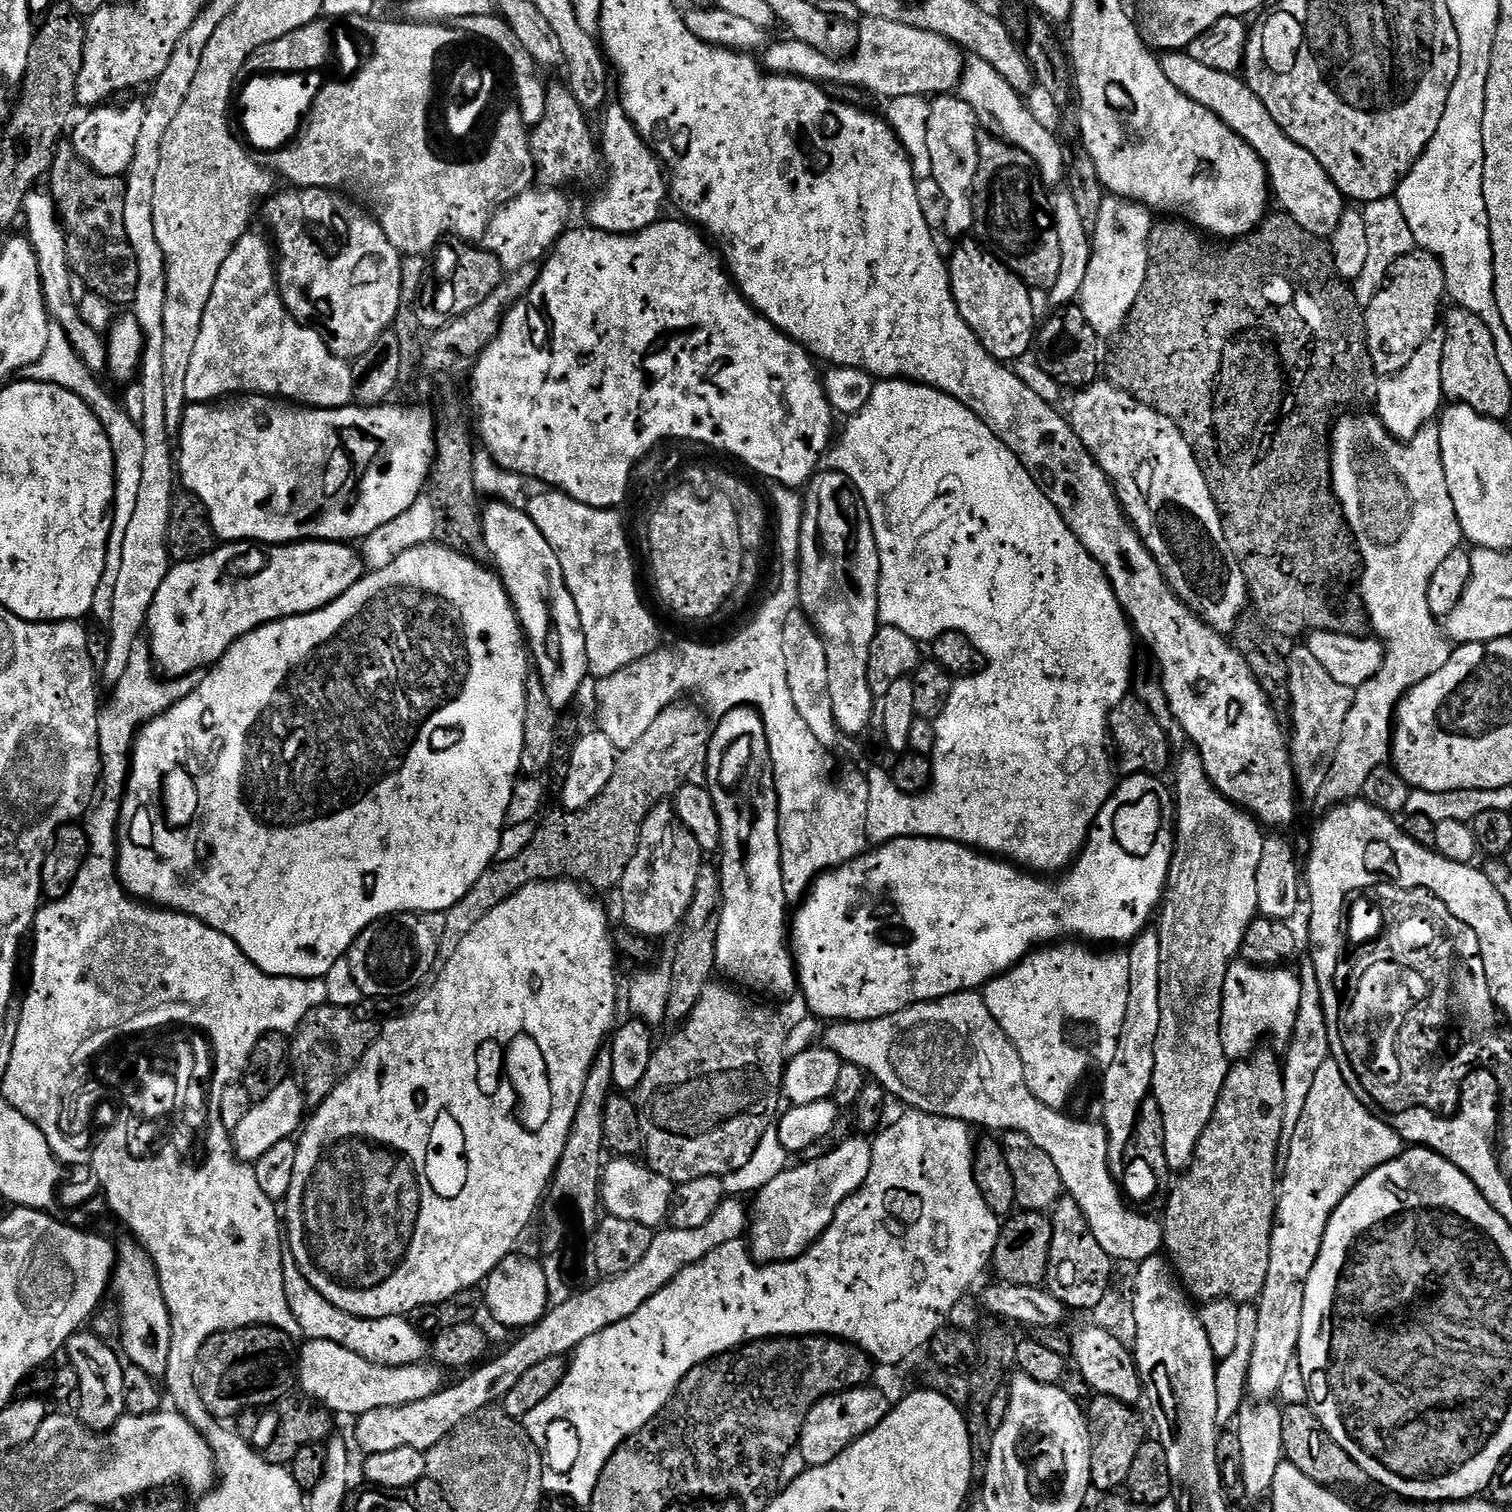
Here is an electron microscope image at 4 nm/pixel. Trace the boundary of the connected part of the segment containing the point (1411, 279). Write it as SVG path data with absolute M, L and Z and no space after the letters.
M1413 250L1405 254L1398 262L1394 262L1390 275L1384 281L1384 287L1377 290L1364 313L1364 329L1368 339L1368 349L1377 376L1381 378L1397 376L1406 366L1406 362L1410 362L1410 358L1414 358L1418 346L1422 346L1422 342L1426 342L1426 338L1430 338L1430 334L1437 331L1438 321L1442 316L1440 299L1445 299L1445 296L1444 268L1436 257L1428 255L1423 250Z

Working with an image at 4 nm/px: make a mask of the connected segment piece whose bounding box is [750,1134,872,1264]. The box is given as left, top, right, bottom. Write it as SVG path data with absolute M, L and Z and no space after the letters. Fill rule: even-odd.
M852 1134L849 1140L841 1142L837 1148L832 1148L829 1152L824 1152L821 1156L816 1156L813 1160L808 1160L805 1164L795 1166L789 1166L785 1168L782 1174L778 1174L778 1178L774 1178L774 1182L770 1182L766 1185L761 1192L755 1193L754 1200L756 1200L756 1212L754 1208L754 1219L750 1224L750 1251L752 1253L752 1259L761 1264L777 1264L783 1260L793 1260L798 1258L803 1252L805 1252L811 1244L813 1244L824 1231L830 1226L830 1222L834 1222L834 1214L838 1214L838 1206L842 1206L842 1202L846 1202L846 1198L850 1198L858 1191L860 1187L866 1182L866 1178L870 1174L870 1162L872 1161L872 1140L865 1138L860 1134Z

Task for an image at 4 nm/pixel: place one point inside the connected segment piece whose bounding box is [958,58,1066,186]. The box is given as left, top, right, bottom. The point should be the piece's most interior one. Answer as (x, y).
(1000, 110)

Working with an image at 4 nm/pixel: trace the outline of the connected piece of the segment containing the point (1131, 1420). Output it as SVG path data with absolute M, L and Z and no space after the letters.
M1093 1395L1093 1400L1086 1404L1090 1442L1092 1443L1092 1457L1090 1470L1092 1471L1092 1487L1101 1494L1112 1494L1123 1489L1128 1483L1130 1466L1140 1447L1146 1441L1144 1424L1135 1407L1124 1404L1118 1398Z

